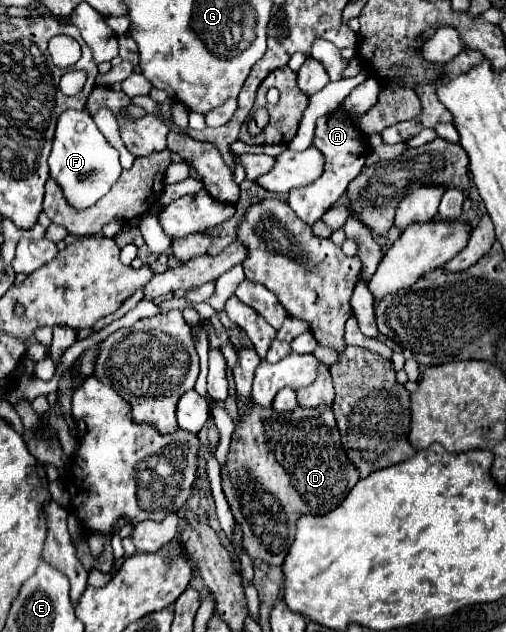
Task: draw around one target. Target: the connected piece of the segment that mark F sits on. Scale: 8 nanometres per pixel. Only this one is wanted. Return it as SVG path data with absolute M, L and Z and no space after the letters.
M65 110L55 128L53 150L49 154L51 178L59 182L65 198L75 208L87 208L95 204L113 186L115 178L121 174L119 152L105 140L105 136L95 126L93 118L85 110Z

